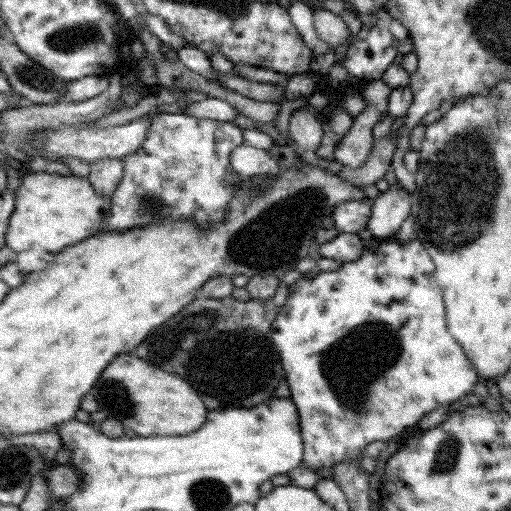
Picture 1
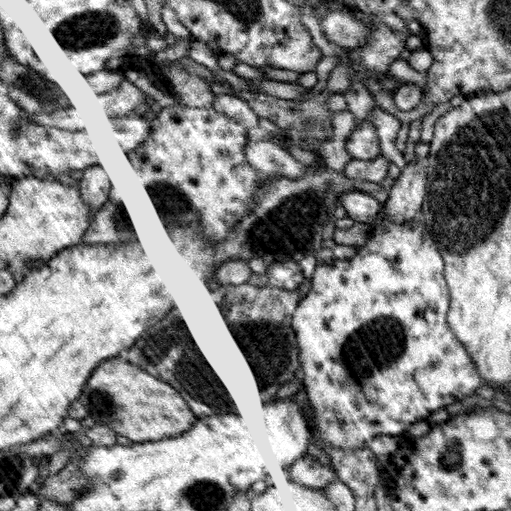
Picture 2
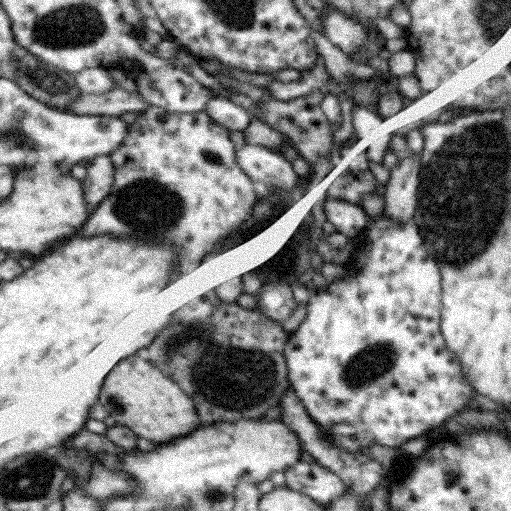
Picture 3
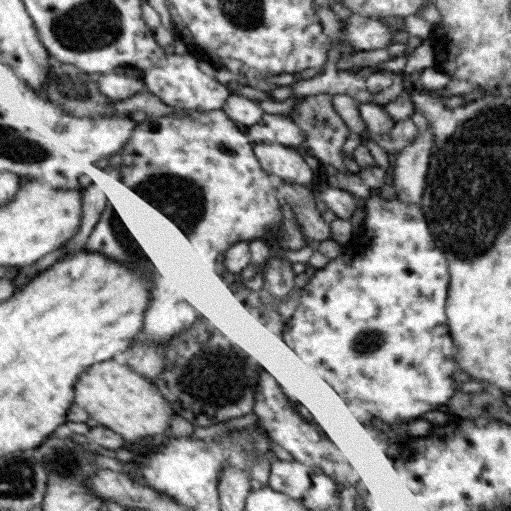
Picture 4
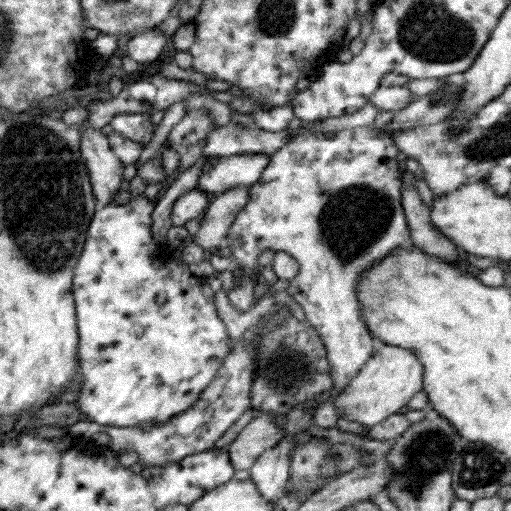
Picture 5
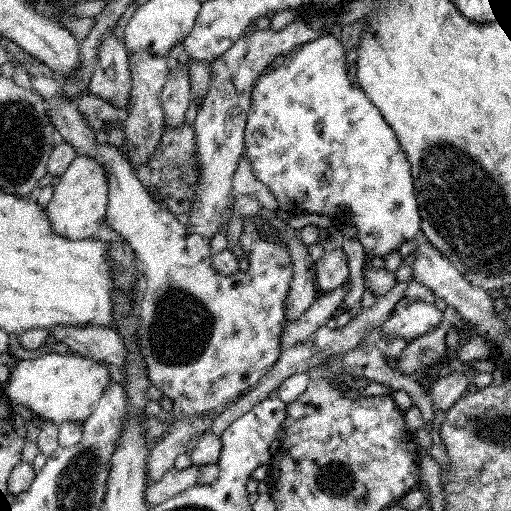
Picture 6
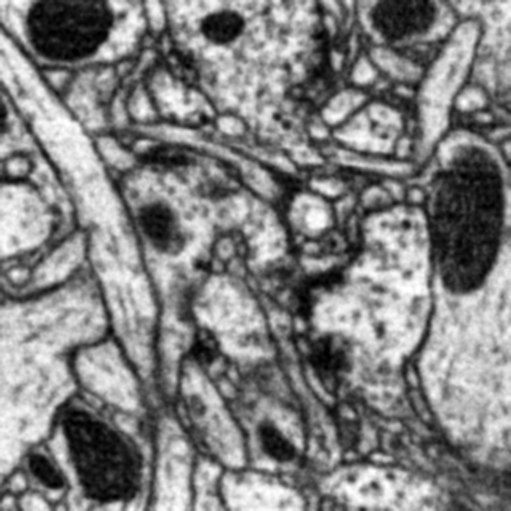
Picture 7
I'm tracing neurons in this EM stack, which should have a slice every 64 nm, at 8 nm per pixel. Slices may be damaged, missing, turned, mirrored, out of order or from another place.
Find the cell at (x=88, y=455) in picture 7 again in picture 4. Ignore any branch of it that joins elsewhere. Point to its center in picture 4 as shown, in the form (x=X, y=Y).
(x=68, y=510)

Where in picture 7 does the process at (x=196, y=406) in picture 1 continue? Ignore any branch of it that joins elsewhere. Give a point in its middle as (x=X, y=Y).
(x=103, y=369)

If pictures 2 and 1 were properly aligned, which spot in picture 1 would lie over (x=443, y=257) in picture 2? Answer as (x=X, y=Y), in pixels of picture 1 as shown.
(x=435, y=262)

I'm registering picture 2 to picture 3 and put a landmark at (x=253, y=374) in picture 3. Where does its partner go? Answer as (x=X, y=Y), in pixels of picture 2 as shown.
(x=260, y=352)

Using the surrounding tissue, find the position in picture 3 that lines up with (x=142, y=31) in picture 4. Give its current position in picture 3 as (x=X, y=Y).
(x=126, y=31)

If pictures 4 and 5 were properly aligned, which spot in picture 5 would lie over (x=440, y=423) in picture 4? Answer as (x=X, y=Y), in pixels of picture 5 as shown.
(x=82, y=433)

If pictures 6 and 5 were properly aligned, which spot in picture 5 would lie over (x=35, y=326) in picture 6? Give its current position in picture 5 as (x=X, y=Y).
(x=483, y=287)

